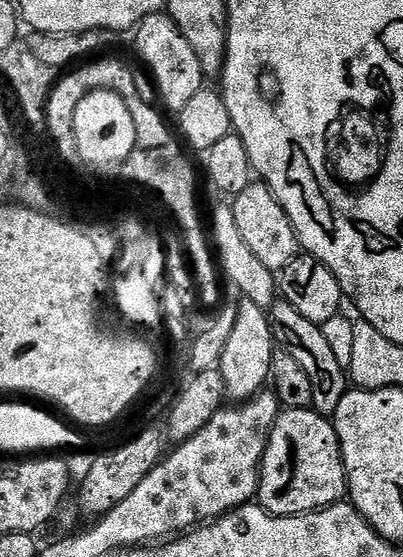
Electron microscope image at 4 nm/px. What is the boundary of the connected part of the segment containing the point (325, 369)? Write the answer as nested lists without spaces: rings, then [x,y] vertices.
[[[283,298],[277,299],[268,312],[268,321],[272,327],[272,337],[277,345],[284,348],[306,370],[306,378],[310,378],[310,394],[312,395],[312,408],[321,416],[335,417],[338,402],[342,402],[345,392],[349,391],[350,380],[346,375],[345,365],[336,357],[328,336],[315,324],[311,315],[305,314],[301,309]]]

